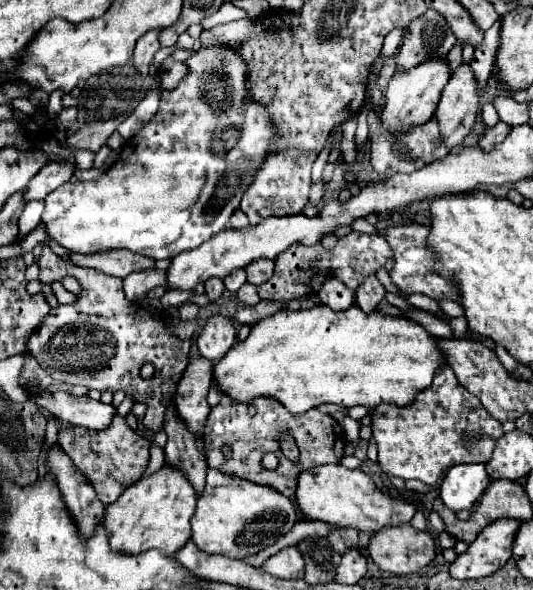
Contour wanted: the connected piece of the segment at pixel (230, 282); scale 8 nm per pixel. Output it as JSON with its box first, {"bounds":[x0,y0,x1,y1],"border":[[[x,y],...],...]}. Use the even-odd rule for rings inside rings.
{"bounds":[223,270,247,292],"border":[[[233,270],[229,276],[223,278],[223,282],[225,282],[225,288],[227,288],[227,290],[237,292],[237,290],[247,282],[247,276],[245,276],[243,270]]]}

